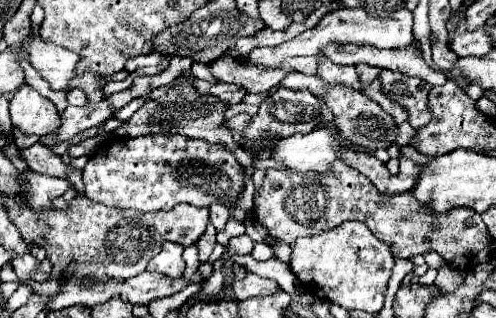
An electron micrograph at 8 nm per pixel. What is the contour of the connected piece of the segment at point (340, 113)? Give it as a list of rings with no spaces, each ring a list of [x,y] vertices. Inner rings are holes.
[[[290,71],[282,81],[280,87],[288,87],[292,91],[302,91],[308,89],[310,93],[314,93],[316,97],[320,97],[334,113],[334,127],[338,127],[338,133],[342,133],[342,137],[366,151],[374,151],[378,147],[388,147],[390,143],[394,143],[396,139],[396,121],[384,113],[384,109],[368,99],[364,93],[344,85],[344,83],[336,83],[336,85],[328,85],[326,81],[318,79],[318,75],[304,75],[300,71]]]

